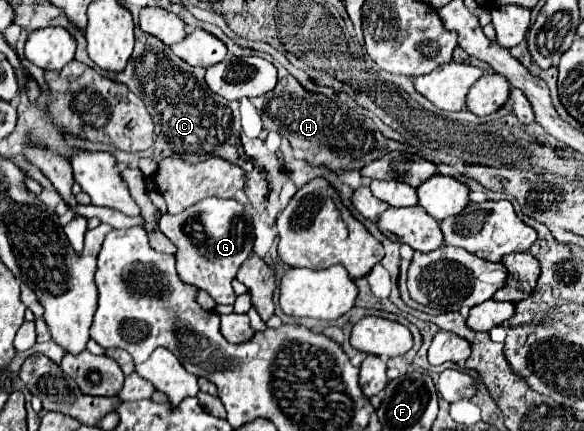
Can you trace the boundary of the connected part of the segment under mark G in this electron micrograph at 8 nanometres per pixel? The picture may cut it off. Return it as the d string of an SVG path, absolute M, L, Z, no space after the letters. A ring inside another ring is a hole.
M208 197L182 213L162 215L158 227L178 247L176 271L180 281L204 289L216 303L234 305L236 295L230 283L246 257L252 255L254 245L254 227L246 205L236 199Z

